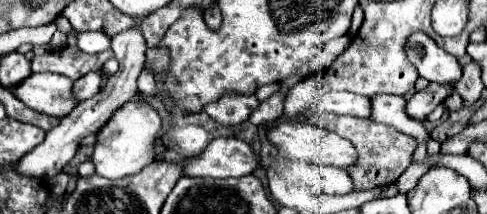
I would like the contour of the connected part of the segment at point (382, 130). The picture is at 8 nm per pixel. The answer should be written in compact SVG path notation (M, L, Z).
M312 113L310 115L310 123L320 125L320 127L332 131L332 133L338 133L340 137L348 139L356 147L358 159L346 171L348 171L348 175L350 175L350 179L354 183L354 189L358 189L358 191L396 183L396 179L412 163L414 151L418 147L416 137L400 133L400 131L396 131L392 127L386 127L386 125L376 125L376 123L372 123L368 119L360 119L360 117L332 115L332 113Z

